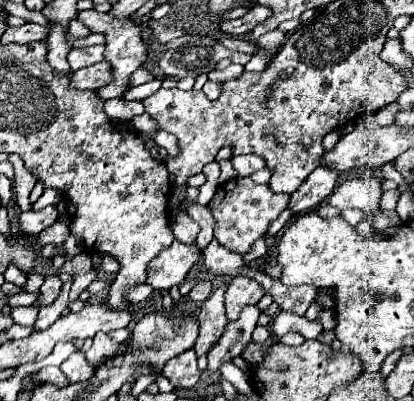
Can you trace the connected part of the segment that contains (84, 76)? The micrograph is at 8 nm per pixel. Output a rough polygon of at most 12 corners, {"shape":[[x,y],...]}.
{"shape":[[108,62],[70,74],[72,88],[94,90],[108,84]]}

